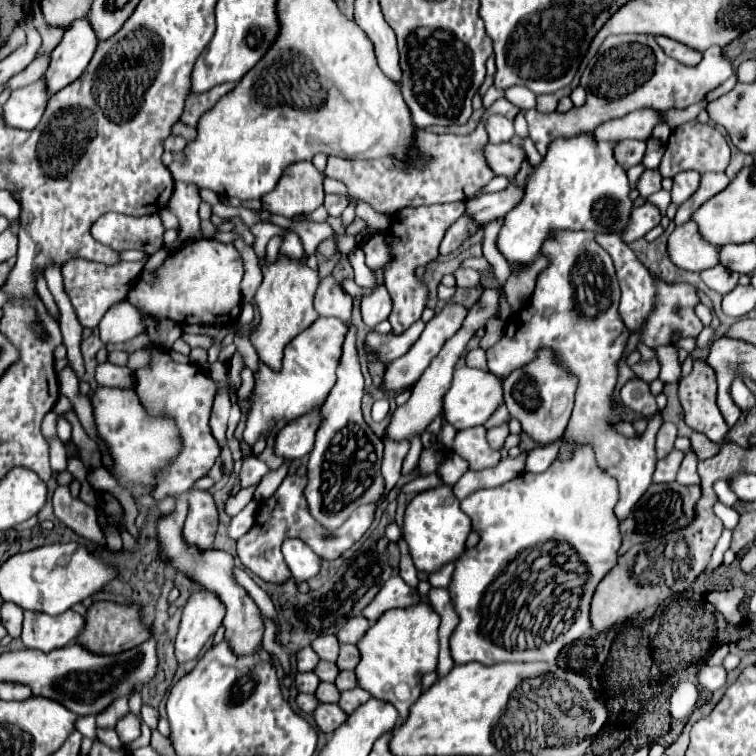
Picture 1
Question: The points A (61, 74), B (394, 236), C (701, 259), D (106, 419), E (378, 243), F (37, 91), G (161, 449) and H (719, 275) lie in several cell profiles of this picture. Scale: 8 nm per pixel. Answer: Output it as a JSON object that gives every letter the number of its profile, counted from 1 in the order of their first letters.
{"A":1,"B":2,"C":3,"D":4,"E":5,"F":6,"G":4,"H":7}

